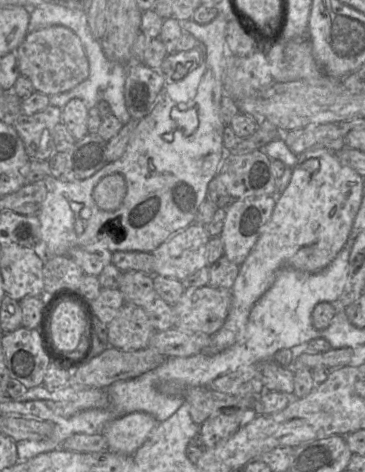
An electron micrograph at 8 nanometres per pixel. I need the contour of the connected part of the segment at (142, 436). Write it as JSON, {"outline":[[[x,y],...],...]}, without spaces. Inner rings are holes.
{"outline":[[[132,412],[116,417],[103,430],[108,449],[133,456],[149,438],[157,423],[153,416],[144,412]]]}

